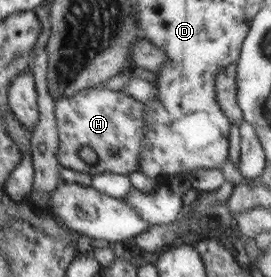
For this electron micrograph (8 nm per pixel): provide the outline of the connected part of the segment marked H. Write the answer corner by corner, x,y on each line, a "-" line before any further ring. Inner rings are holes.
101,85
81,92
70,98
54,102
58,132
58,162
75,172
91,177
103,173
129,176
139,171
139,156
145,136
145,118
149,116
145,103
138,102
123,91
113,91
-
91,146
97,153
97,161
88,164
79,156
79,148

